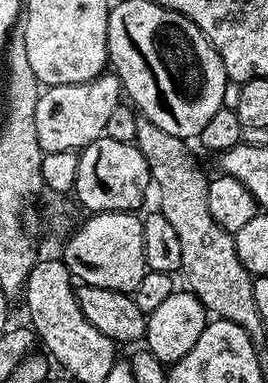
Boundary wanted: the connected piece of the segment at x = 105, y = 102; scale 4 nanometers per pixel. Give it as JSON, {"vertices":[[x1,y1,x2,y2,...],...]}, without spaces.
{"vertices":[[115,73,99,74,94,80,82,84,49,86,41,93,38,108,34,108,34,128,38,144,44,154,50,152,81,151,94,140,98,140,106,128,110,112,121,105,122,87]]}

